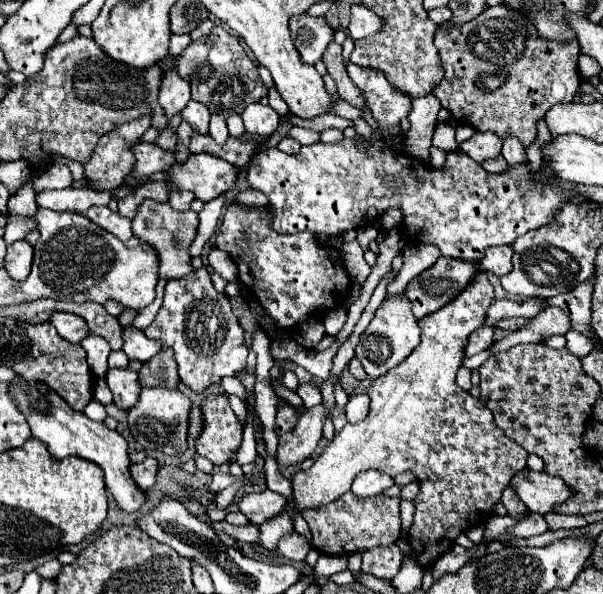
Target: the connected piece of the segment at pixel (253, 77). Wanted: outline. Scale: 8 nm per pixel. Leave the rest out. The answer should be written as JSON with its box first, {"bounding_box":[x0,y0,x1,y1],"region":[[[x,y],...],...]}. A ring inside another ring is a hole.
{"bounding_box":[177,26,267,118],"region":[[[215,26],[209,36],[193,40],[179,56],[177,56],[177,72],[183,80],[191,82],[191,98],[209,106],[211,114],[219,114],[221,118],[231,118],[233,114],[241,114],[247,104],[259,102],[267,88],[257,76],[255,64],[245,54],[239,38]]]}

